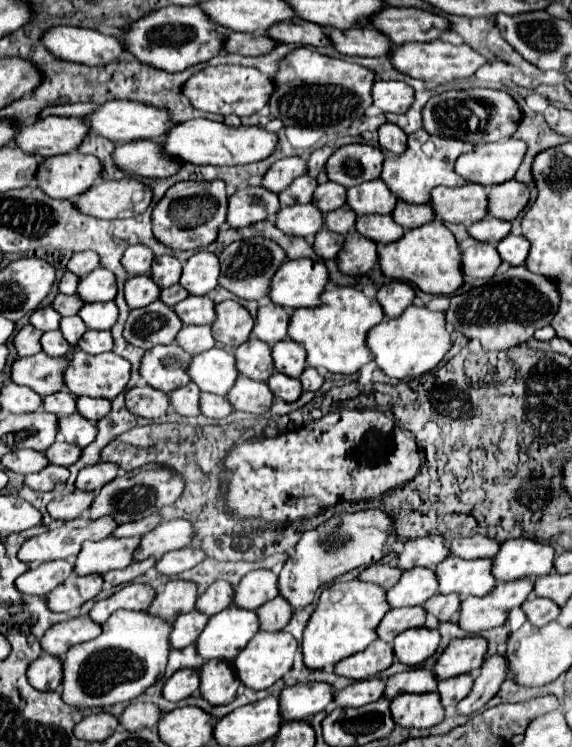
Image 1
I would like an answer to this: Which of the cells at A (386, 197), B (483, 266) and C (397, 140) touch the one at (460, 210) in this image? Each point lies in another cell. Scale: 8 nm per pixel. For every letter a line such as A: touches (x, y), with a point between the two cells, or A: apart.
A: apart
B: apart
C: apart

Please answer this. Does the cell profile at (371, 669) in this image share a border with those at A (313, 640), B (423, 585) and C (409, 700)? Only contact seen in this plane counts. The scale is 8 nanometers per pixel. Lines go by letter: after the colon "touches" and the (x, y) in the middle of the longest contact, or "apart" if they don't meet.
A: touches (355, 653)
B: apart
C: apart

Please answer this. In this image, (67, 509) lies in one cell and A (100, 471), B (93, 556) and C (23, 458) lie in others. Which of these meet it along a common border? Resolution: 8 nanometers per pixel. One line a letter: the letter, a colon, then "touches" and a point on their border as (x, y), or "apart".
A: touches (86, 490)
B: apart
C: apart

